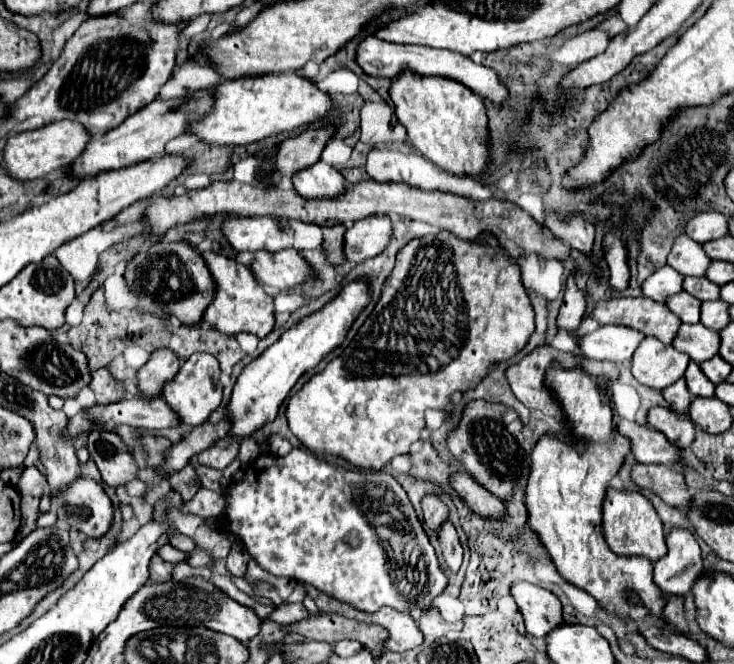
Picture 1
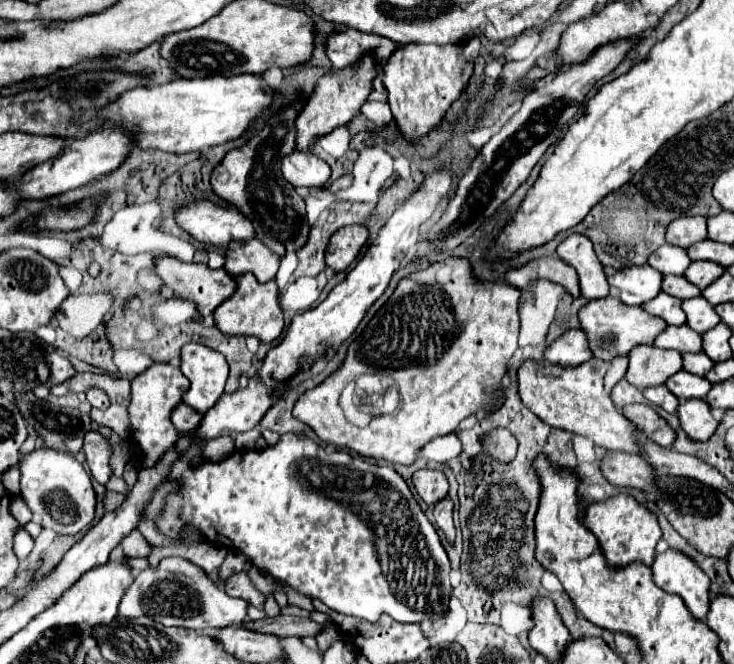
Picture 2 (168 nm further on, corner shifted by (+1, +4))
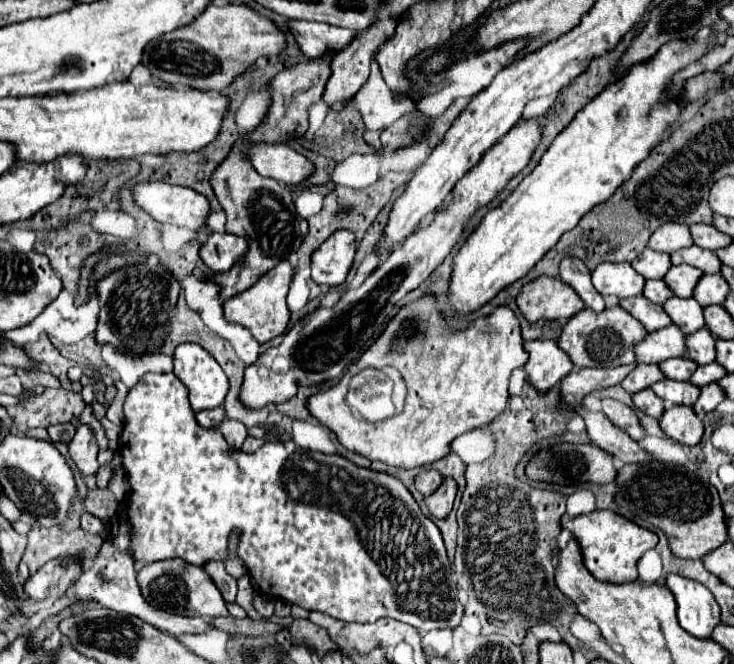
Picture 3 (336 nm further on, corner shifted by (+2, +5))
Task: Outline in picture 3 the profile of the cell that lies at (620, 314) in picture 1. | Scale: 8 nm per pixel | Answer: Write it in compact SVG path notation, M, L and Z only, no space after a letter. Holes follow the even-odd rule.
M614 305L602 313L594 313L590 309L576 313L576 317L568 319L568 323L562 327L558 345L578 367L618 367L636 361L634 345L640 343L646 335L648 331L644 331L644 325L640 325L640 321L636 321L622 307Z

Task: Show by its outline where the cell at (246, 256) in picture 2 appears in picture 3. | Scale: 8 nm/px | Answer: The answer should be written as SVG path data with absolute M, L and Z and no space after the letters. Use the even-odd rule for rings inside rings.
M210 233L206 243L202 243L200 247L200 259L214 273L224 273L246 251L248 251L246 239L230 235L230 233Z

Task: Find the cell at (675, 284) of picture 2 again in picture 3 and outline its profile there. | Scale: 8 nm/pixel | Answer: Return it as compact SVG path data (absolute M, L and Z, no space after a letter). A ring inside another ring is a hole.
M654 279L654 281L646 281L646 283L644 283L642 295L644 295L646 299L650 299L652 303L662 305L662 303L664 303L666 299L670 299L674 293L664 285L662 279Z

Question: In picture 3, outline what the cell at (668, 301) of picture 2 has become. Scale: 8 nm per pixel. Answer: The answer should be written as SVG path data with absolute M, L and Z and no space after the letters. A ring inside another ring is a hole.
M640 295L628 297L628 299L620 299L618 305L620 305L622 309L626 309L628 313L632 313L632 317L638 319L638 321L646 327L648 333L658 331L658 329L664 329L664 327L668 327L668 325L672 323L672 321L668 319L668 315L664 313L662 305L656 305L656 303L644 299L644 297L640 297Z

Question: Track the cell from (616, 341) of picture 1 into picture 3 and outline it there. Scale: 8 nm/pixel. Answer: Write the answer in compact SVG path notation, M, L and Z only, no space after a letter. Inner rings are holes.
M546 339L524 341L524 349L528 351L528 363L524 365L524 373L526 373L524 379L538 393L548 393L572 369L570 357L554 341L546 341Z

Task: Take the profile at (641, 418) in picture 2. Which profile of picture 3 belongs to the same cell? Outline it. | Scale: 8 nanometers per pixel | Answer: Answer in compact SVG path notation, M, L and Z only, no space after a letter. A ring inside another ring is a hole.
M602 399L602 411L616 427L624 429L634 441L640 441L646 435L646 431L642 429L642 425L636 419L636 413L630 407L626 407L624 403L614 401L614 399Z

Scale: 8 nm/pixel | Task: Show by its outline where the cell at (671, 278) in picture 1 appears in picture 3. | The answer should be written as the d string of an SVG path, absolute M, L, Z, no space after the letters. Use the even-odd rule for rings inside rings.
M602 263L592 273L592 285L604 297L606 308L610 308L618 304L618 299L640 295L644 277L640 277L630 263Z

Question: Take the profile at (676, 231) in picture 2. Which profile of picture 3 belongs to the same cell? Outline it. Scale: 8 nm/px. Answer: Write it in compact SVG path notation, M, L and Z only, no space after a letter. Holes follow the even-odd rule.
M668 223L668 225L660 225L660 229L656 229L648 241L648 247L660 253L674 253L680 251L684 247L692 245L692 237L686 225L680 223Z

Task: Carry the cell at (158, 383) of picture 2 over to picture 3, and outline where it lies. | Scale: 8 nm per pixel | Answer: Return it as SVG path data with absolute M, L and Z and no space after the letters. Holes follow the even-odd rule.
M146 373L126 395L124 401L124 431L120 437L120 457L122 467L128 475L132 495L124 499L124 513L128 513L128 521L132 521L132 537L130 537L130 553L136 561L136 567L180 557L192 565L202 567L208 561L226 561L228 559L228 535L232 529L240 529L242 537L238 543L236 555L244 561L248 573L256 581L262 595L270 595L274 599L288 601L308 611L320 611L334 619L356 621L356 623L374 623L380 617L392 617L402 623L408 623L420 631L432 629L456 629L462 619L462 603L456 599L456 581L452 577L450 561L446 557L444 541L440 529L420 511L410 491L396 479L386 473L376 473L370 469L356 467L348 459L340 455L324 455L316 451L308 451L298 447L294 441L286 443L264 443L256 453L244 453L228 447L222 433L218 429L204 429L198 425L194 411L188 403L188 389L174 377L174 373Z

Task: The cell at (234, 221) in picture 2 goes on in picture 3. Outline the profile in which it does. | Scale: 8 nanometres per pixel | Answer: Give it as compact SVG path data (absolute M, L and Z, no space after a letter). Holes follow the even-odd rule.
M150 181L150 183L134 185L130 191L132 191L134 203L160 223L178 225L178 227L186 227L186 229L192 229L192 231L206 227L206 221L208 221L208 215L210 215L208 201L206 201L204 195L200 195L200 193L188 189L188 187L170 185L170 183L164 183L164 181Z

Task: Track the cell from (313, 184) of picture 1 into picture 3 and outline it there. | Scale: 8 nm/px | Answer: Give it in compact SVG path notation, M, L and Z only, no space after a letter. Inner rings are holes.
M250 143L246 159L262 177L298 185L314 173L314 165L286 143Z

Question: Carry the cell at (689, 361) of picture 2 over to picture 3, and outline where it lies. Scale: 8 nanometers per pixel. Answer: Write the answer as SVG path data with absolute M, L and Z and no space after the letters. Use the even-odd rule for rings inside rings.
M676 357L676 359L668 359L662 361L660 371L668 377L668 379L676 379L676 381L688 381L690 375L694 373L694 369L698 367L696 363L688 361L688 357Z

